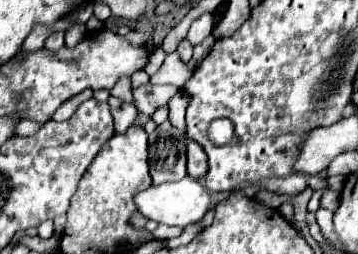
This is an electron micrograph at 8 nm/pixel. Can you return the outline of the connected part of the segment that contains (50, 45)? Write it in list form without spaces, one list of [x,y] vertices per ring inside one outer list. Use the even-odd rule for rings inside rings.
[[[54,32],[54,34],[50,34],[48,40],[46,40],[46,44],[44,44],[44,48],[50,50],[50,52],[60,50],[62,46],[64,46],[64,32]]]

